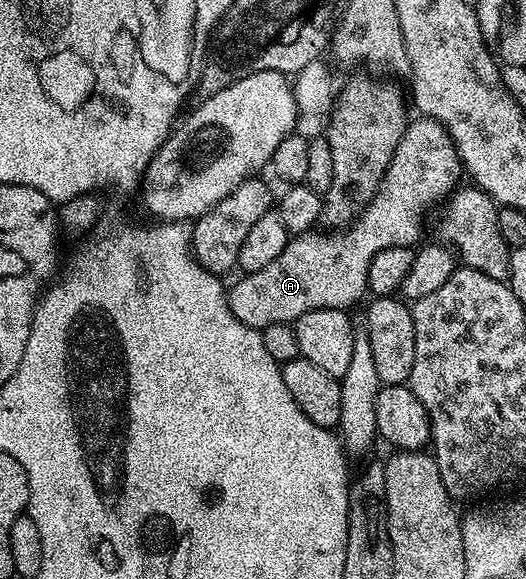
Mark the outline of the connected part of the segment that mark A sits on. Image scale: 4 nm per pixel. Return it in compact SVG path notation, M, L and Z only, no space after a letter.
M417 118L418 120L411 119L406 125L406 132L400 138L400 142L394 151L392 162L388 166L388 170L382 179L382 185L378 188L378 192L372 198L372 202L368 207L358 215L358 219L350 225L349 228L341 230L311 230L303 232L301 236L293 237L284 246L284 250L280 250L277 256L269 266L264 266L264 270L256 270L255 272L247 272L238 280L234 285L229 285L228 299L230 302L230 309L232 314L236 316L239 322L249 328L257 328L259 330L272 326L273 324L288 324L293 325L294 321L299 320L302 315L312 310L320 310L321 308L340 308L343 310L353 309L353 304L361 298L362 295L367 295L368 289L366 283L368 282L368 266L372 266L372 258L376 258L376 254L380 254L380 250L388 250L392 246L404 246L405 248L414 248L415 245L423 239L422 236L422 223L426 220L426 211L435 204L441 205L443 201L449 197L450 193L455 191L463 183L464 169L462 166L462 159L456 150L456 146L452 142L452 138L448 134L448 130L444 130L444 126L440 122L431 120L429 118Z

